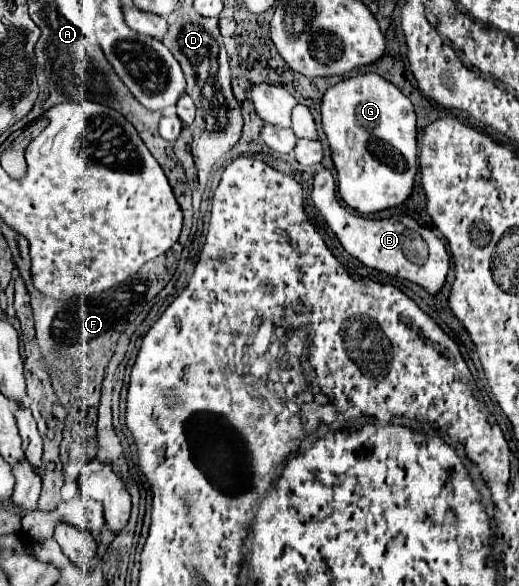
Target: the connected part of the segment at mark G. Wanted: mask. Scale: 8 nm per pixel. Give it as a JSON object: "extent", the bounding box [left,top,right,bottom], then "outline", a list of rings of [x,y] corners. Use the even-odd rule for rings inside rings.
{"extent":[321,73,417,213],"outline":[[[359,73],[329,87],[321,99],[323,131],[337,169],[341,199],[359,213],[377,213],[401,205],[413,189],[417,173],[417,129],[413,103],[387,79],[377,73]]]}

